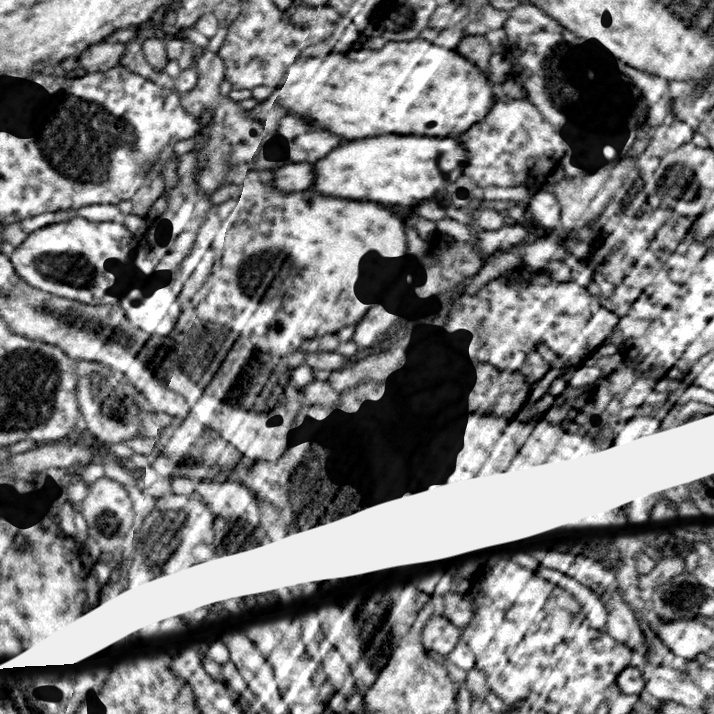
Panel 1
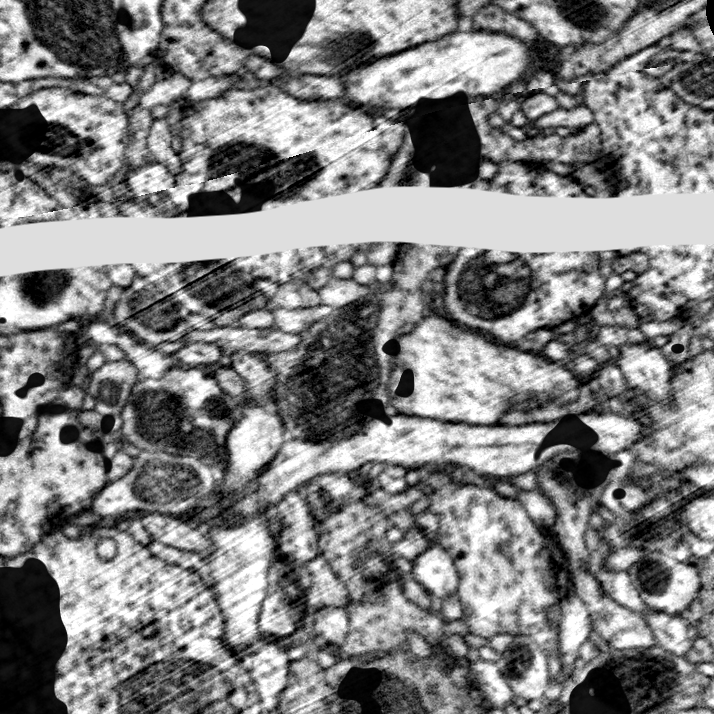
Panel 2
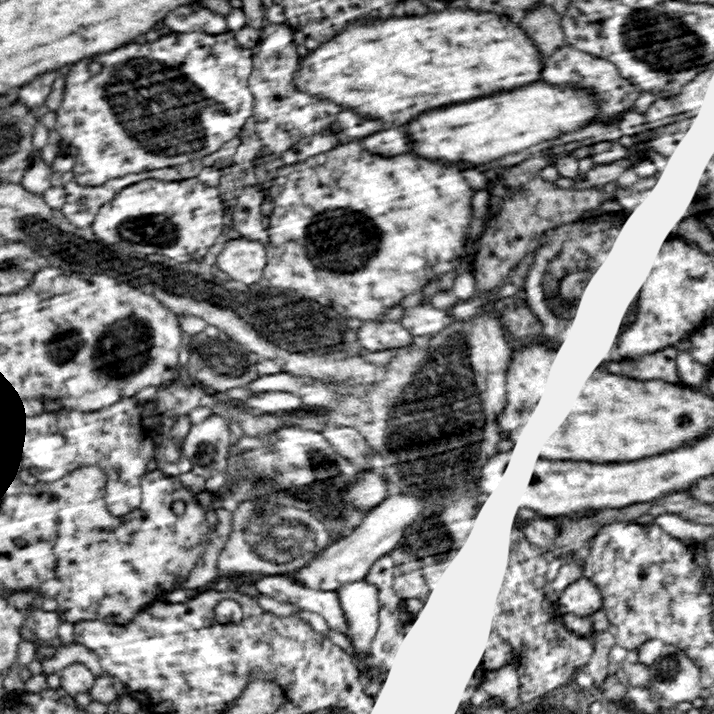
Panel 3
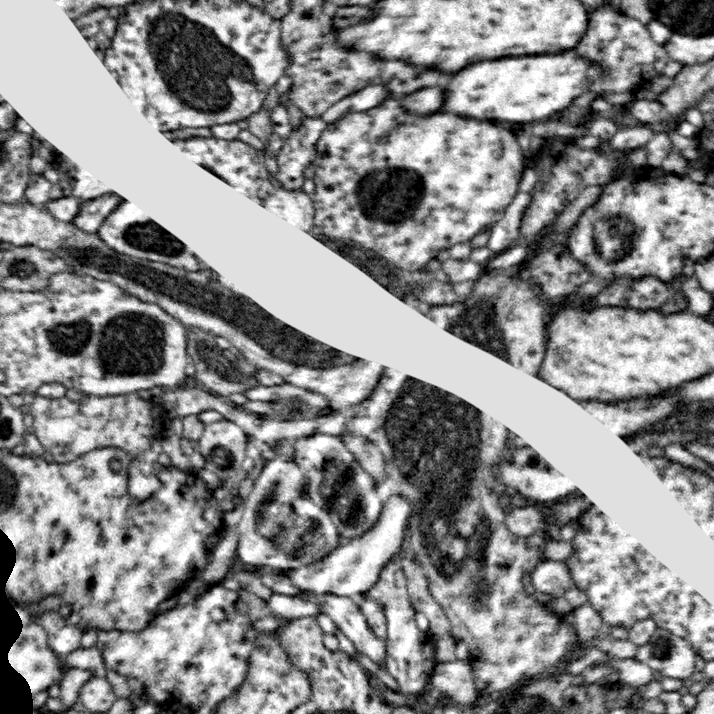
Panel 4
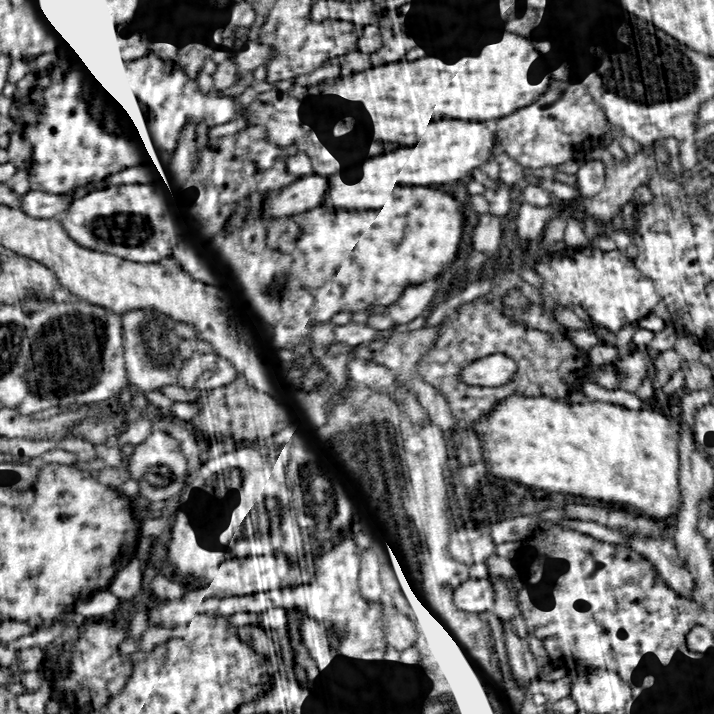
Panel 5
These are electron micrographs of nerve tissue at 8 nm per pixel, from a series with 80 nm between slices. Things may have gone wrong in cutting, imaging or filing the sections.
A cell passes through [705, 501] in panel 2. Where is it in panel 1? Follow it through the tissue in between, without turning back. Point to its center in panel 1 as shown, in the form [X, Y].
[710, 572]

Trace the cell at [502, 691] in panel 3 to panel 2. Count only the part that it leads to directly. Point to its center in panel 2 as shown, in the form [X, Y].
[330, 625]

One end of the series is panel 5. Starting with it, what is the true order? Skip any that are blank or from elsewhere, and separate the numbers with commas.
5, 1, 4, 3, 2

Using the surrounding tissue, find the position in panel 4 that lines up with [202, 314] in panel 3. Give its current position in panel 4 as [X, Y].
[209, 323]

